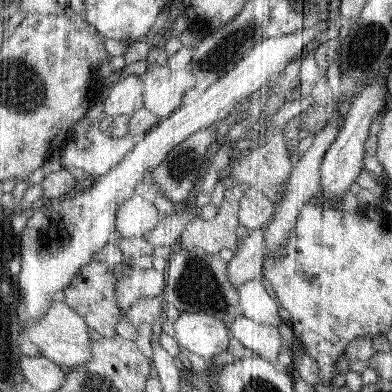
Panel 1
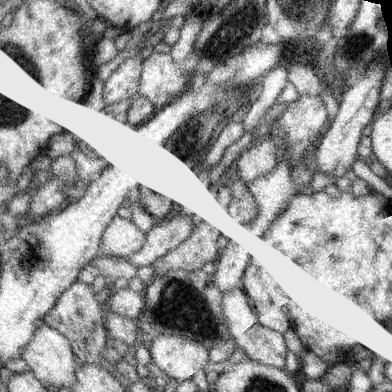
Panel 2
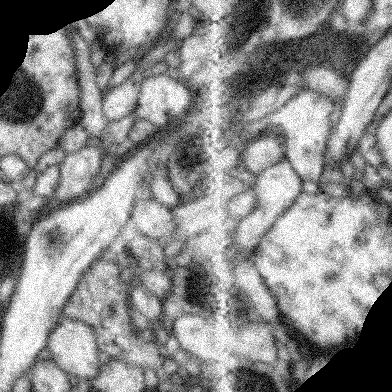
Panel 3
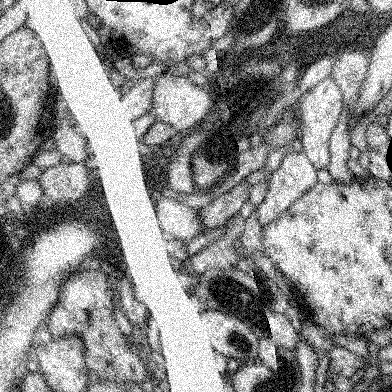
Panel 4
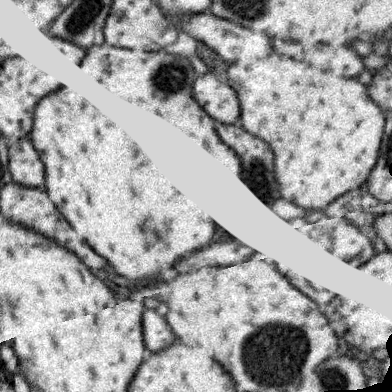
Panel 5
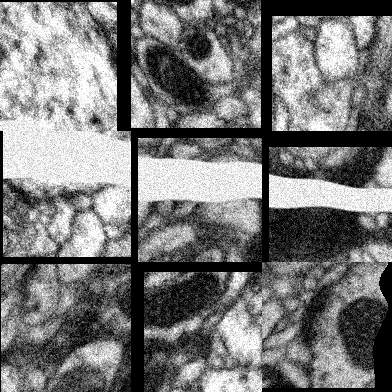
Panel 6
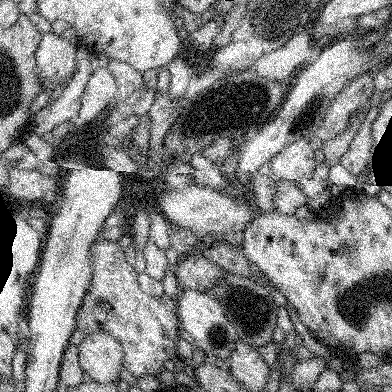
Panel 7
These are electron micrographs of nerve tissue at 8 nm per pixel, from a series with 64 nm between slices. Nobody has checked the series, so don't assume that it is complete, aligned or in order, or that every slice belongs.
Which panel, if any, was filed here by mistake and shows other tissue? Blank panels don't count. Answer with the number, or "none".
5

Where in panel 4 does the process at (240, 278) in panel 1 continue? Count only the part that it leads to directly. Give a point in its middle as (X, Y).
(297, 174)

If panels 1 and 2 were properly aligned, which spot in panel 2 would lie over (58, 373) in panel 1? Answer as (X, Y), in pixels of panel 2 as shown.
(40, 390)

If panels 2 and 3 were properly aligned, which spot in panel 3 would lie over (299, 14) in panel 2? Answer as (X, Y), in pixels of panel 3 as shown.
(307, 5)

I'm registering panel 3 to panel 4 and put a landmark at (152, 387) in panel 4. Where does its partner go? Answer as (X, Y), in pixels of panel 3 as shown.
(165, 375)

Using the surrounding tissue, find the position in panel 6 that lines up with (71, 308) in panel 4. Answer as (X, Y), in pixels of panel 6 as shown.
(328, 118)

